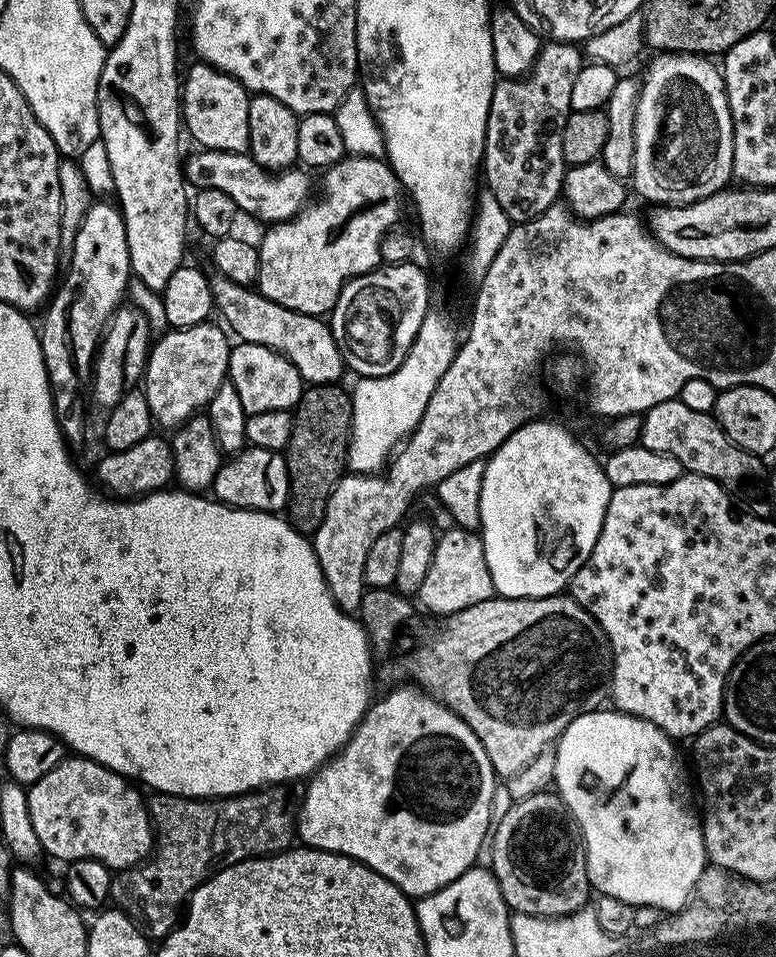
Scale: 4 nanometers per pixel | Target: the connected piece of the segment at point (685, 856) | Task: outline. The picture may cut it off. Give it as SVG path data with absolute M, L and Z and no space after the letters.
M615 710L604 711L587 712L578 718L574 718L574 722L570 722L570 726L566 726L566 730L554 745L554 753L556 752L554 788L560 797L560 801L564 803L569 817L578 825L578 832L582 837L584 853L586 854L588 883L599 895L622 898L622 902L637 908L654 906L666 914L678 912L691 900L692 894L696 890L698 878L706 867L701 813L698 811L697 805L696 808L692 805L692 800L688 797L687 786L680 784L680 768L676 765L676 752L672 749L672 744L674 745L673 737L666 735L658 726L654 726L637 716L627 716L625 712Z

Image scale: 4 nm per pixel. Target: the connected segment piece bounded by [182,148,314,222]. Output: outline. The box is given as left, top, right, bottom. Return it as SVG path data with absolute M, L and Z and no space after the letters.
M209 148L196 150L189 160L187 157L183 161L182 171L193 189L222 190L222 194L230 194L230 198L234 198L237 209L243 215L245 212L256 220L268 220L267 222L290 220L298 215L301 208L309 203L308 191L311 188L313 191L314 188L314 184L308 181L307 171L269 170L252 159L248 152L223 152Z

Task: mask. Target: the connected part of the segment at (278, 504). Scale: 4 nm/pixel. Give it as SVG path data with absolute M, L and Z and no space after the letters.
M248 446L221 463L210 492L220 503L232 508L276 514L287 509L290 490L291 480L285 457L278 452Z

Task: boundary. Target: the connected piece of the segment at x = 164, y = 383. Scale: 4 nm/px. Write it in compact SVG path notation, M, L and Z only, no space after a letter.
M205 322L195 324L189 328L177 328L163 333L160 341L151 345L148 362L144 366L142 377L142 391L146 402L150 406L150 414L157 425L167 430L182 427L186 421L192 419L201 410L207 409L208 403L218 394L218 386L226 382L228 374L228 354L230 351L230 336L219 323Z

